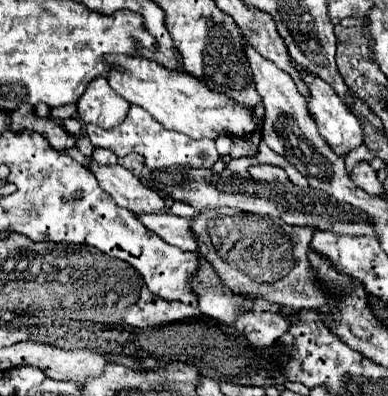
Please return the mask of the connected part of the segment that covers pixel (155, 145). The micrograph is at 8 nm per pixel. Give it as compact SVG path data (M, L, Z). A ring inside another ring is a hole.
M134 105L130 107L122 125L118 125L114 129L102 129L102 127L90 127L88 125L86 133L88 133L94 147L106 147L106 149L114 151L118 157L124 157L128 153L140 153L146 159L146 167L152 171L174 167L174 165L210 169L218 161L214 141L210 141L210 139L194 141L182 133L168 131L168 129L160 127L160 123L154 123L154 117L146 115L146 111L142 111L142 107L134 107Z

